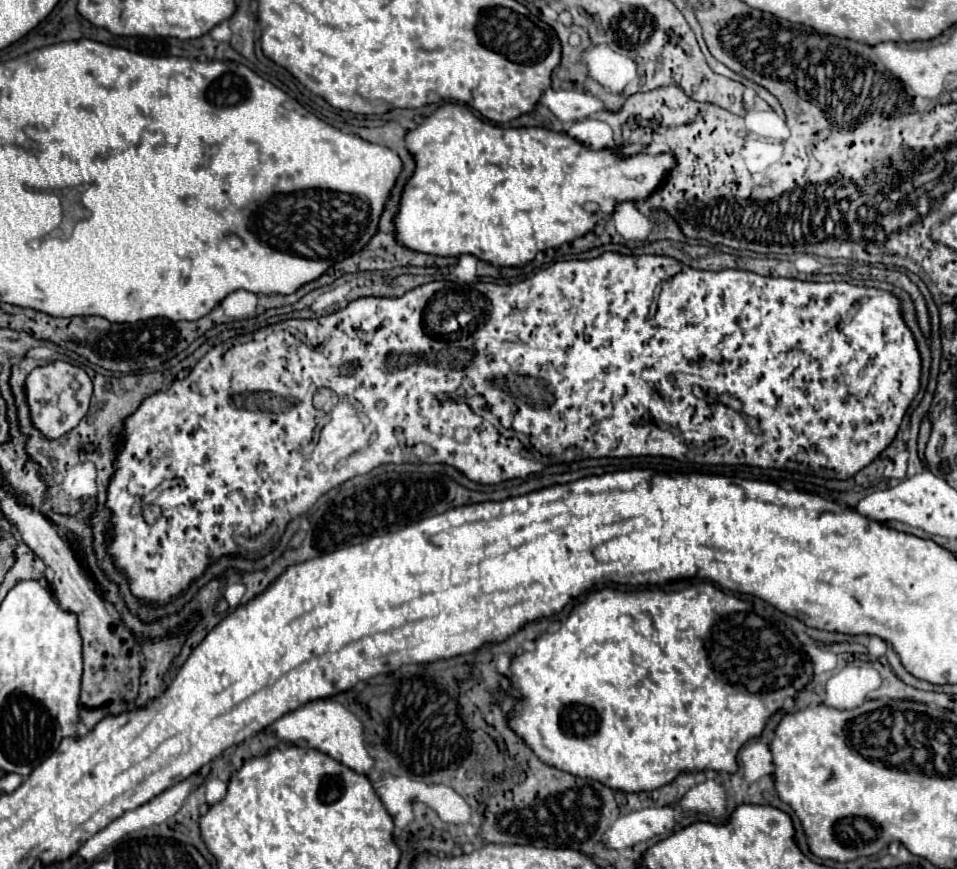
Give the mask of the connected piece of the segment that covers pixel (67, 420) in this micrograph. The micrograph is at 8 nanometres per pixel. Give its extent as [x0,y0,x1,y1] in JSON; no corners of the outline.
[26,360,92,440]

